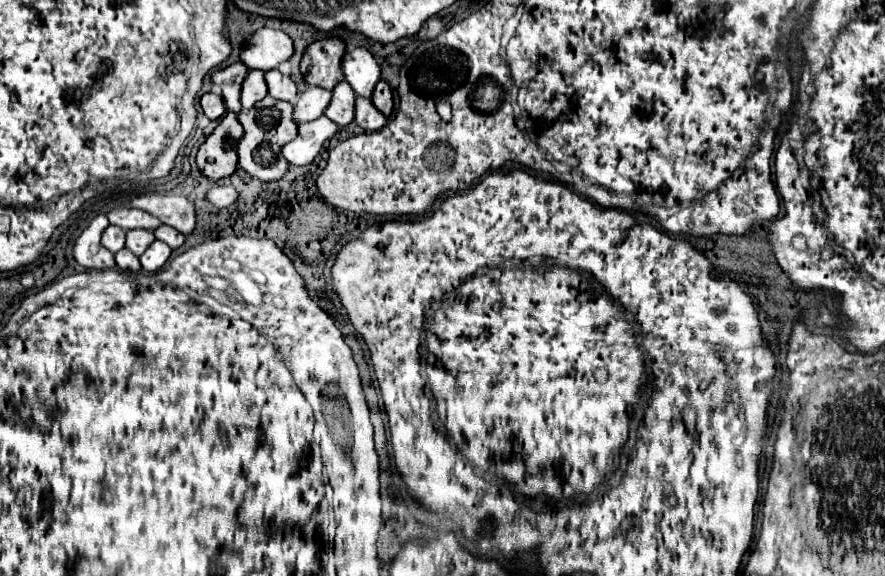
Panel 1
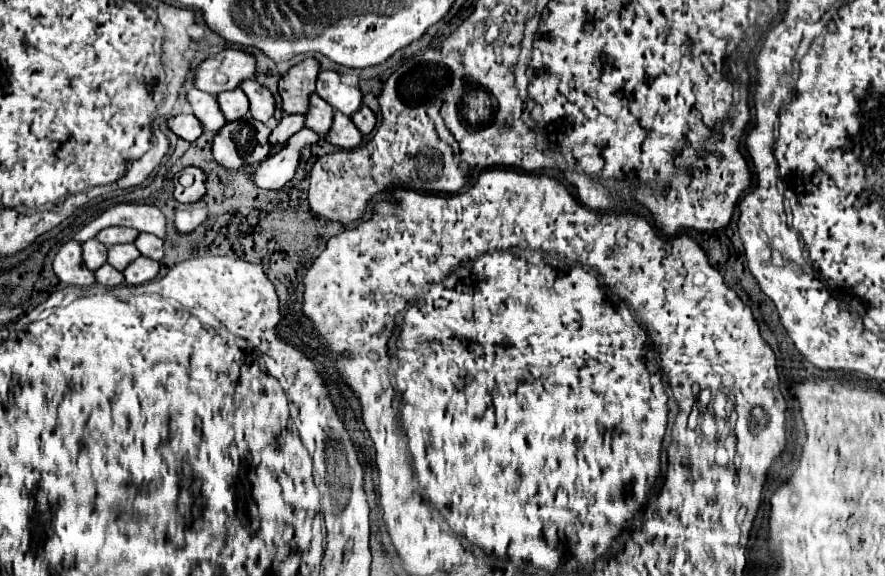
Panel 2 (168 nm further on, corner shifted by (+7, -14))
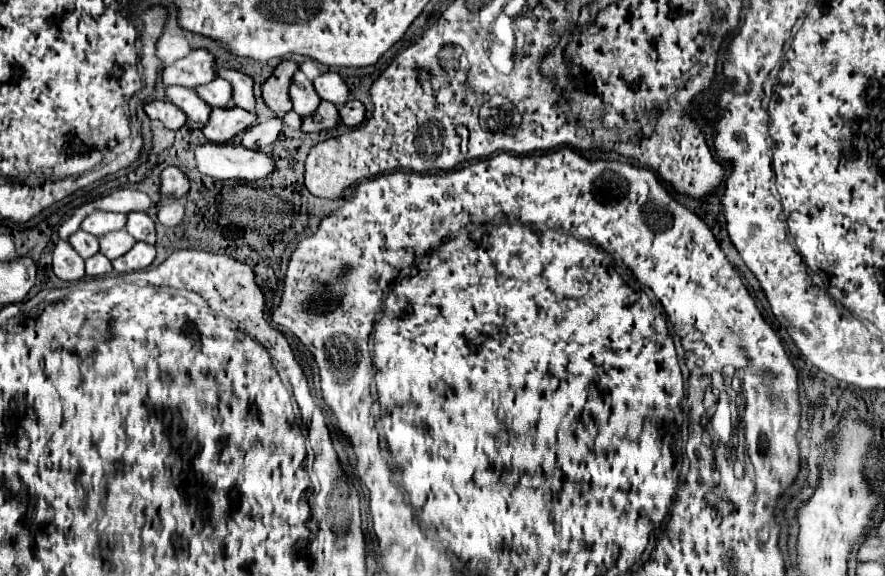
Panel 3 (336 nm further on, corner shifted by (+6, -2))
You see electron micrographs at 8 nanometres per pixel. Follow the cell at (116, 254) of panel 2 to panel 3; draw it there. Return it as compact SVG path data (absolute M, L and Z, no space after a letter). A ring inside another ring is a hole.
M117 230L99 238L99 252L105 254L109 260L115 260L127 254L133 248L133 244L135 244L135 238L131 238L127 230Z

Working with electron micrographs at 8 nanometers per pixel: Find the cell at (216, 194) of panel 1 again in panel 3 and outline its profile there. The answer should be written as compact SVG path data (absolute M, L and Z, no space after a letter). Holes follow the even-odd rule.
M177 200L175 202L167 202L159 208L157 212L157 220L163 224L163 226L177 226L181 220L183 220L183 204L179 204Z

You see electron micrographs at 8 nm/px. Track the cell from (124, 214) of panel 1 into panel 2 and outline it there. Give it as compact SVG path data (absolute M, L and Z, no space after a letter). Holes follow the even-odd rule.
M106 228L100 230L96 240L102 242L104 246L114 246L114 244L122 244L122 242L134 242L134 238L138 238L138 230L134 228Z

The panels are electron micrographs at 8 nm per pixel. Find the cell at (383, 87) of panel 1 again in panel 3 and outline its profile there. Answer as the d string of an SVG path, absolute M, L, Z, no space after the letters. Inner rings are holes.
M349 100L339 108L339 116L345 126L359 126L365 118L365 108L359 100Z

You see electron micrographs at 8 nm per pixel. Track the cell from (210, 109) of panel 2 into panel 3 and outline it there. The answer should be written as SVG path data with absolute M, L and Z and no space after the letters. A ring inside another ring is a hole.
M171 86L165 90L167 102L175 104L179 110L185 112L185 116L193 122L205 124L209 118L209 106L191 90L191 88L181 88L181 86Z

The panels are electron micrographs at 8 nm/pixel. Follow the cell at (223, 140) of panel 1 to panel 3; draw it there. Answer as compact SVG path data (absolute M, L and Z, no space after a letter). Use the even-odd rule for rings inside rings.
M175 166L161 172L161 194L167 198L183 198L189 192L189 180Z

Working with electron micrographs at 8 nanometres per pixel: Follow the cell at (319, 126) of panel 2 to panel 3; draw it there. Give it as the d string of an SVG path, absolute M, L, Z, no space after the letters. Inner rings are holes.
M297 70L293 74L291 86L289 86L289 98L293 104L293 110L299 116L309 116L317 110L321 98L317 96L317 92L313 90L313 84L305 78L305 74L301 70Z

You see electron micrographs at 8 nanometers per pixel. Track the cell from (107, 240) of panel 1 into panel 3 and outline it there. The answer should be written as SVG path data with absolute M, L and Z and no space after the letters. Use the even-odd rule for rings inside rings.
M77 230L67 240L73 246L73 250L79 252L83 258L89 258L89 256L93 256L93 254L99 252L99 240L95 236L91 236L91 234L85 234L83 230Z

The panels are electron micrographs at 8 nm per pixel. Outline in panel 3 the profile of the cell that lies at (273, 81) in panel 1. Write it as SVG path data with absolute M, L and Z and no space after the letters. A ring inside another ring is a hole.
M215 68L215 74L227 82L231 82L233 88L233 104L243 108L243 110L253 110L255 108L255 98L253 98L253 80L247 74L241 74L237 70L229 68Z

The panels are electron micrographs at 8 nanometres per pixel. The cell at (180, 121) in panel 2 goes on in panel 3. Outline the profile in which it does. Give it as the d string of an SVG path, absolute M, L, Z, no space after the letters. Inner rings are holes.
M153 100L153 102L147 102L143 106L145 114L151 118L151 120L159 120L163 122L165 128L169 130L179 130L183 124L185 124L185 116L181 110L177 110L177 106L173 106L171 102L165 102L165 100Z

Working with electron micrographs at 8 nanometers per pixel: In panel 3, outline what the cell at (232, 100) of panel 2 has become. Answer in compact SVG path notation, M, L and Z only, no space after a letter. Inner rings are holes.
M215 78L203 86L195 86L193 90L209 106L229 106L229 102L231 102L231 84L221 78Z

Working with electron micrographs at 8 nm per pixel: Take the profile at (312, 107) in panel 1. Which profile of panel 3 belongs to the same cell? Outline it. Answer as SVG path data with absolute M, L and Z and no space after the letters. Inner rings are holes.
M271 118L267 122L259 122L255 126L251 126L251 130L247 130L241 138L241 146L247 150L261 150L269 144L275 142L275 138L279 136L283 126L281 118Z

